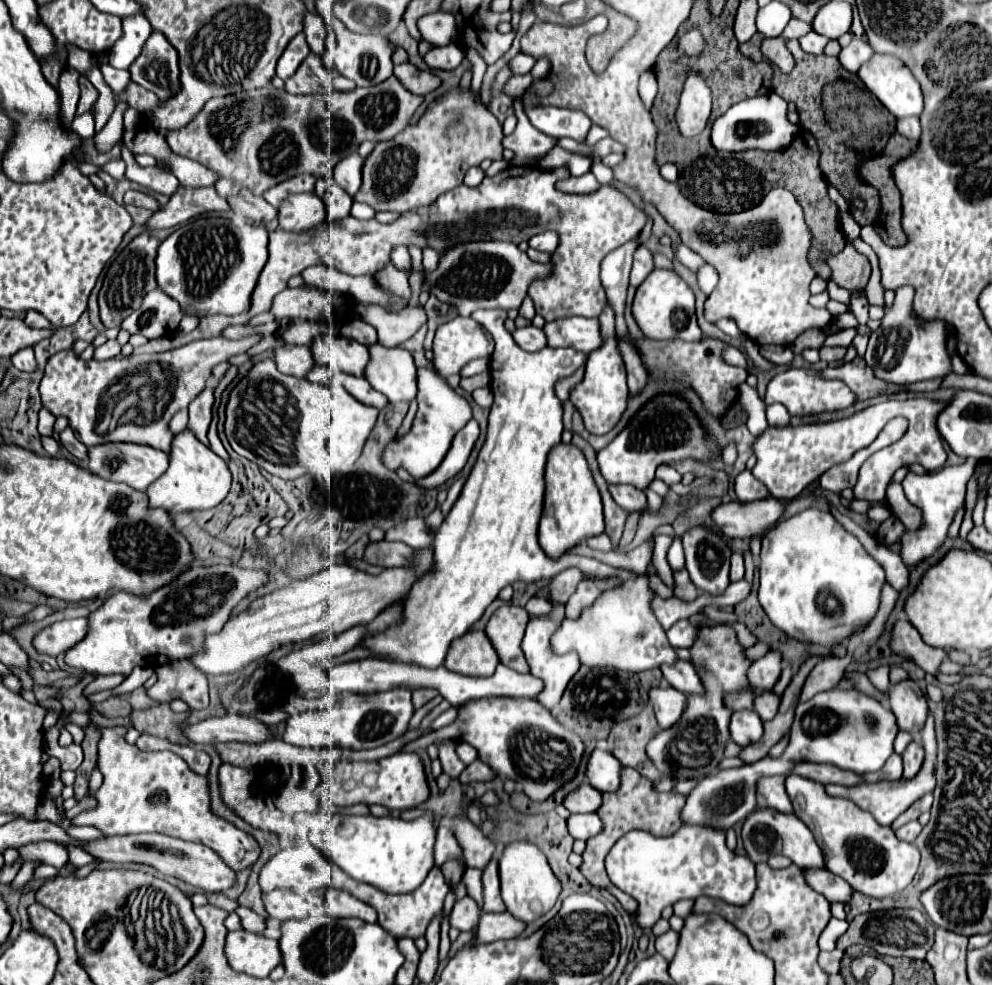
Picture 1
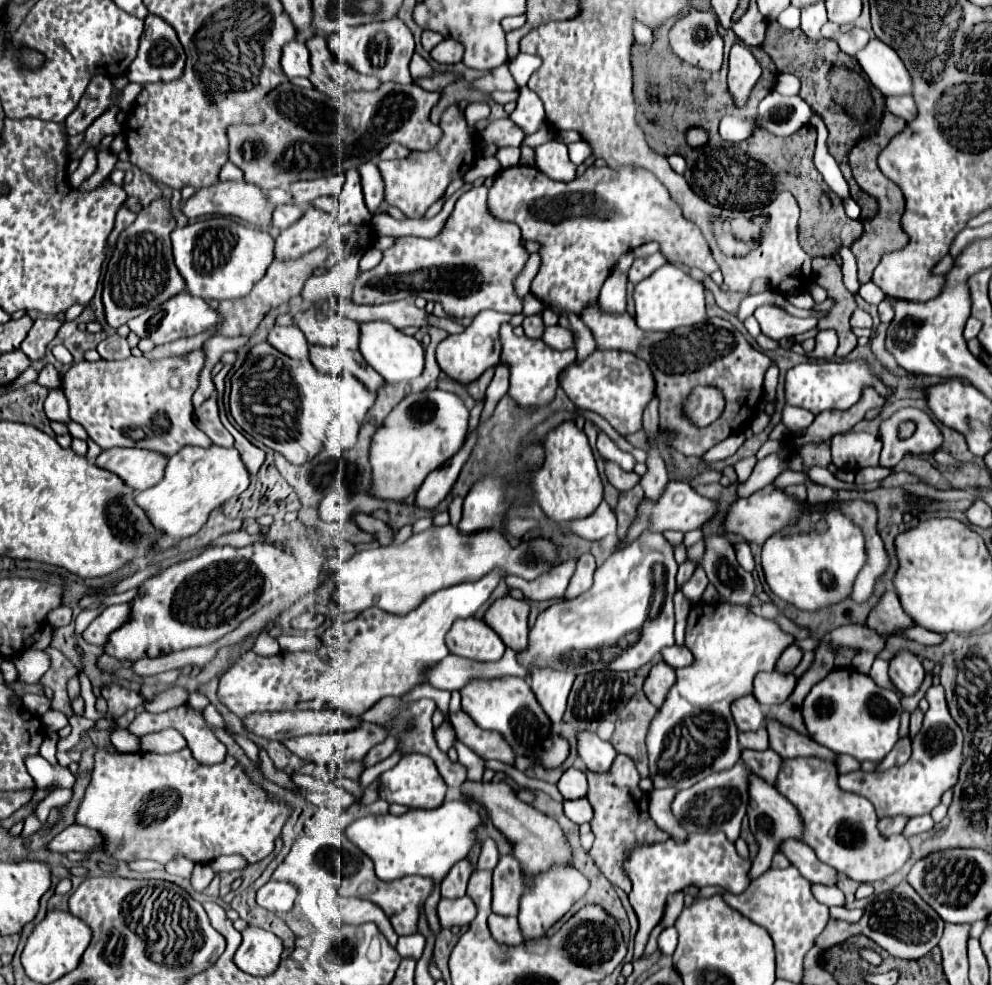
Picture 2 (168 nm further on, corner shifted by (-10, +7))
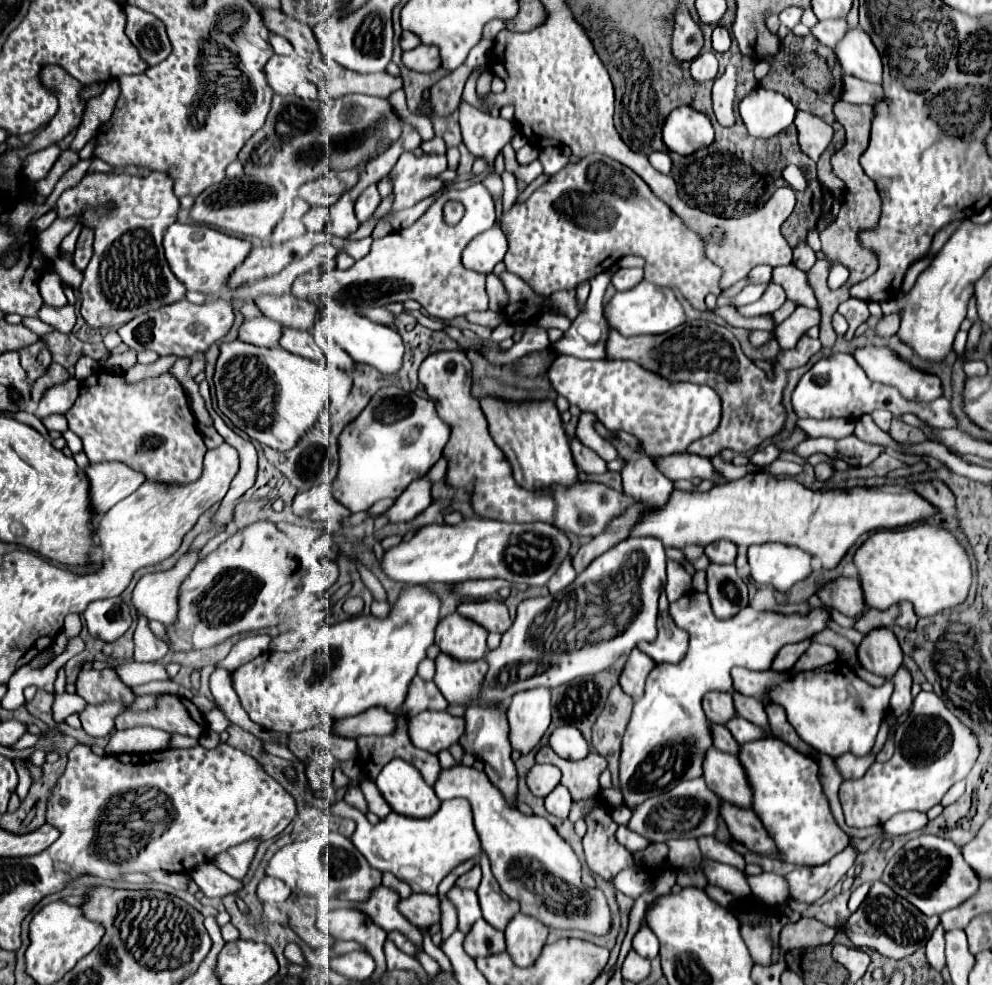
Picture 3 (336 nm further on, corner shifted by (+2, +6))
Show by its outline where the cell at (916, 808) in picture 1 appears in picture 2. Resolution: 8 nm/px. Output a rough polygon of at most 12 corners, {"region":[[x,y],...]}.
{"region":[[885,817],[879,821],[883,835],[903,831],[907,817]]}

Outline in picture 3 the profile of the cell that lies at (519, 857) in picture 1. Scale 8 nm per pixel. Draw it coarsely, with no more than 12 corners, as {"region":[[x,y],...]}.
{"region":[[523,912],[505,928],[507,952],[533,964],[549,928]]}

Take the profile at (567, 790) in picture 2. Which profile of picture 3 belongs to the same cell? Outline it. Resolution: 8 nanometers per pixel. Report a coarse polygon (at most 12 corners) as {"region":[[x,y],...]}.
{"region":[[535,764],[527,786],[535,796],[547,796],[561,784],[561,770]]}

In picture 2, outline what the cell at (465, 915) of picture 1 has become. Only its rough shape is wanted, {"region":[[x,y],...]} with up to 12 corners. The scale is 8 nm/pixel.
{"region":[[465,895],[459,899],[441,897],[437,905],[443,929],[469,925],[475,905]]}

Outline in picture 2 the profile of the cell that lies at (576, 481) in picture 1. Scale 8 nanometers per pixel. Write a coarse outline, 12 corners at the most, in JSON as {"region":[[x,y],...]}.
{"region":[[563,421],[543,439],[531,493],[557,523],[591,515],[603,483],[587,435]]}

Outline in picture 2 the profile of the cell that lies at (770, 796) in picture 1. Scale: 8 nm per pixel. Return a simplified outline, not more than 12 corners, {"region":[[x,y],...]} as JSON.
{"region":[[773,749],[741,751],[741,761],[775,783],[781,757]]}

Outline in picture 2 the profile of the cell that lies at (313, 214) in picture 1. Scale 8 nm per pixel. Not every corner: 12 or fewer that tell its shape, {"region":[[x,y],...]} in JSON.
{"region":[[307,207],[277,237],[275,259],[291,261],[327,241],[335,219]]}

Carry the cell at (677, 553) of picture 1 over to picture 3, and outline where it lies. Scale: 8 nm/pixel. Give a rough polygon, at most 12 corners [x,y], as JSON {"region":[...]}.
{"region":[[663,589],[659,636],[637,648],[655,662],[679,662],[687,634],[669,616]]}

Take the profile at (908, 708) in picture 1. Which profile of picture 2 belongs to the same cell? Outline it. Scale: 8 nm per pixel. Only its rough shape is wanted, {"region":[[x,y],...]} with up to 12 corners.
{"region":[[901,649],[889,661],[889,677],[913,695],[925,679],[915,653]]}

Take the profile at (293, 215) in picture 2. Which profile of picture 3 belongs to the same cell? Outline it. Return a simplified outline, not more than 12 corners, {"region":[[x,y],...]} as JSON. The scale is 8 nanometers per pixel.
{"region":[[283,218],[271,234],[271,242],[301,234],[305,230],[301,220]]}

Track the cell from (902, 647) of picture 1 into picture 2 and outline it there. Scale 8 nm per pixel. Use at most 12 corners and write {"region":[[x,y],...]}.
{"region":[[885,591],[871,609],[867,625],[883,635],[915,623],[895,591]]}

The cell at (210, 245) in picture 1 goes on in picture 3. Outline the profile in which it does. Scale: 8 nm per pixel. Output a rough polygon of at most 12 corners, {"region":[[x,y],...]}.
{"region":[[171,224],[171,272],[187,290],[219,294],[253,250],[205,224]]}

